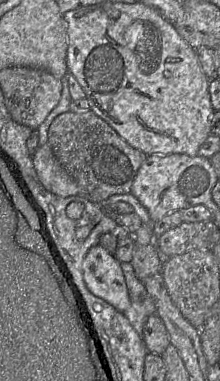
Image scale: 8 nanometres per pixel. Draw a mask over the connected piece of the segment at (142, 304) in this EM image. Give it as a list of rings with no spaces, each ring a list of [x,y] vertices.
[[[122,263],[120,265],[131,299],[130,307],[123,314],[137,334],[142,337],[146,320],[149,316],[156,314],[155,303],[143,282],[136,277],[132,264]]]

